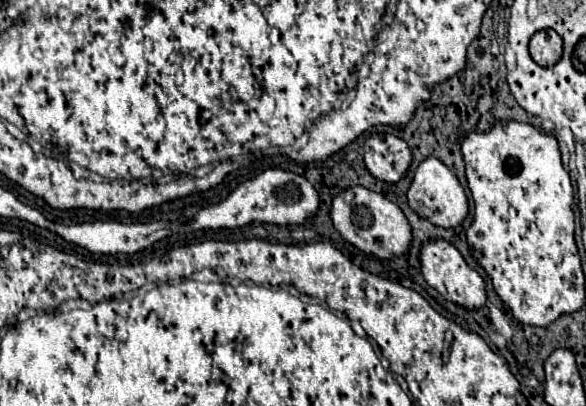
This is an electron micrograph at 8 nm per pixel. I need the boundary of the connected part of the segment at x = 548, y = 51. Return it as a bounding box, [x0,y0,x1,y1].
[529,29,563,67]

